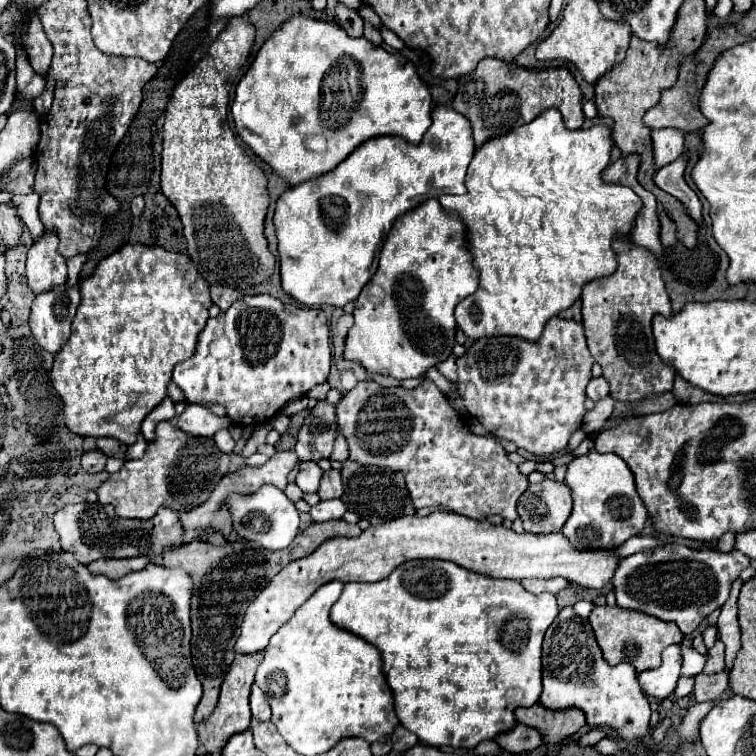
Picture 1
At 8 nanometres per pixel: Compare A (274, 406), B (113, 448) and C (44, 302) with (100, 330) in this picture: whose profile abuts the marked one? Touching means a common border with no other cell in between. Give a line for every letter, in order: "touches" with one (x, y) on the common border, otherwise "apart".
A: touches (192, 353)
B: touches (113, 438)
C: touches (72, 319)

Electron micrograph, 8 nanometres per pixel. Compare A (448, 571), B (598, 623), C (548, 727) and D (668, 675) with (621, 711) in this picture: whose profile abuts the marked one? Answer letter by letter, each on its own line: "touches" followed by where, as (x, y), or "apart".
A: touches (541, 655)
B: touches (603, 654)
C: touches (565, 708)
D: touches (640, 686)

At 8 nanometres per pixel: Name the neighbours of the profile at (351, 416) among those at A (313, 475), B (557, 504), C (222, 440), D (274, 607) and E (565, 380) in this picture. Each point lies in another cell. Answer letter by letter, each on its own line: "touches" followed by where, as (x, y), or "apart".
A: apart
B: touches (519, 499)
C: apart
D: touches (468, 516)
E: touches (492, 435)

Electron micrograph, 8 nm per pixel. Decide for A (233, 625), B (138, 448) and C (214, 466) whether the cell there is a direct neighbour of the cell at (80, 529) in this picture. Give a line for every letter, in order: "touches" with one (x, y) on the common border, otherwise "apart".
A: touches (167, 550)
B: apart
C: touches (137, 518)

